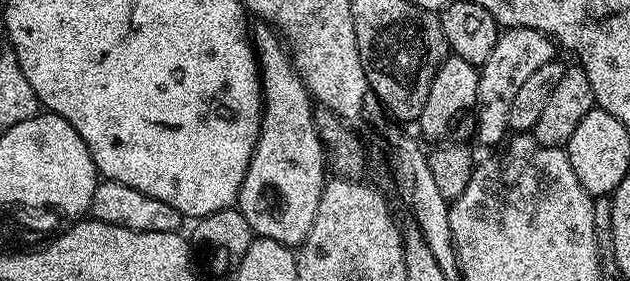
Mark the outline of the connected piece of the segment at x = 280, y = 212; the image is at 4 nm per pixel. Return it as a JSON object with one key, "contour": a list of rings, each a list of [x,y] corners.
{"contour":[[[266,24],[256,27],[256,30],[255,27],[253,30],[253,45],[259,60],[263,84],[263,119],[259,125],[259,139],[249,160],[247,175],[239,189],[237,209],[243,213],[245,220],[249,220],[249,228],[258,237],[277,240],[286,246],[298,248],[309,236],[309,228],[313,228],[313,216],[317,216],[317,204],[321,200],[321,192],[325,185],[323,145],[315,127],[311,93],[295,73],[295,65],[291,62],[283,39]]]}

